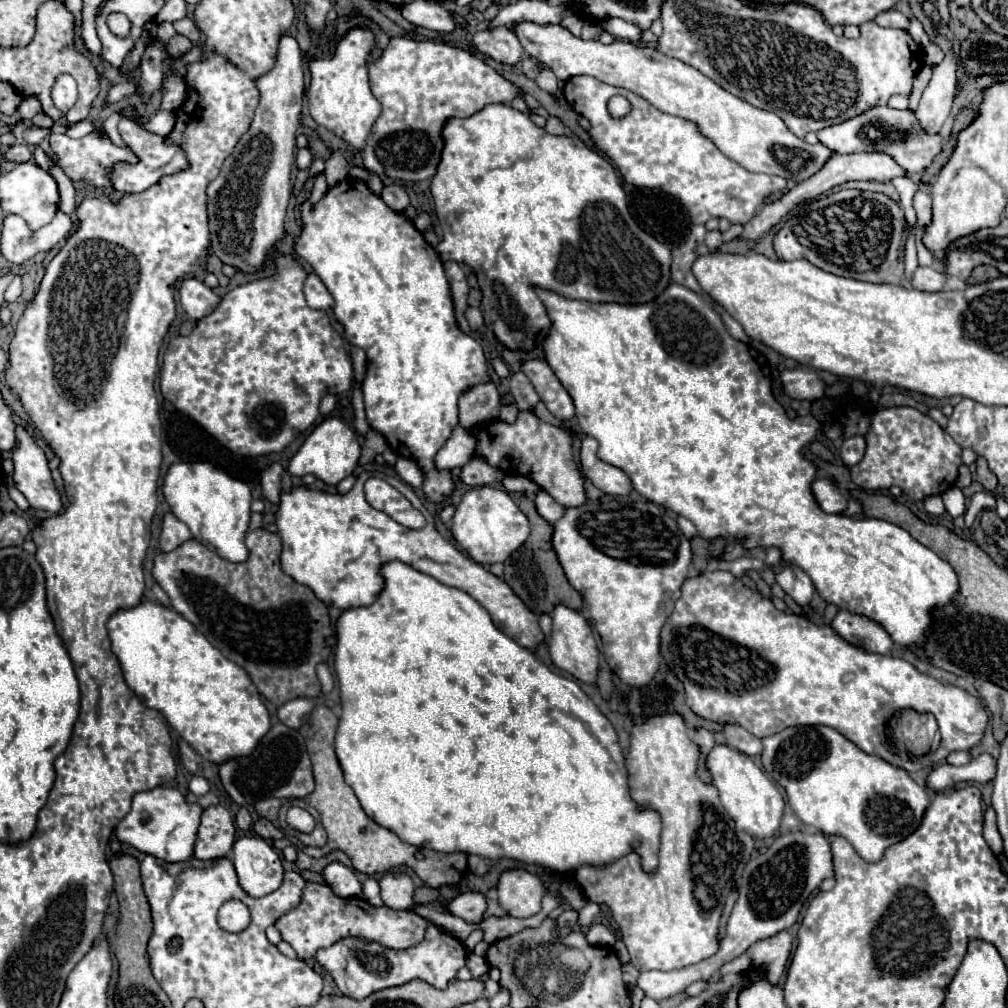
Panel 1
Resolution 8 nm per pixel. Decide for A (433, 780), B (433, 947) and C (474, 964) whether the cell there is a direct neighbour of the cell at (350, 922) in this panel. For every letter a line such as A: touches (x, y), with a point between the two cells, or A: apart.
A: apart
B: touches (374, 941)
C: apart

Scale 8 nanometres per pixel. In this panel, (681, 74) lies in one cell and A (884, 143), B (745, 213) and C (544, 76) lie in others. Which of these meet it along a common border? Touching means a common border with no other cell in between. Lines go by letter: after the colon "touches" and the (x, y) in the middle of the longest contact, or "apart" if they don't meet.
A: touches (827, 147)
B: touches (682, 119)
C: touches (552, 72)

